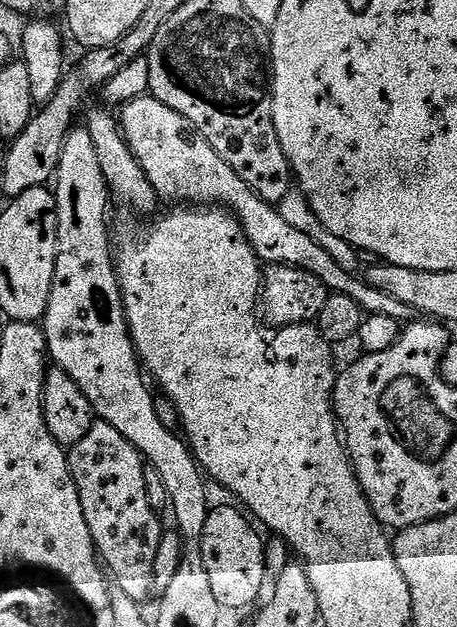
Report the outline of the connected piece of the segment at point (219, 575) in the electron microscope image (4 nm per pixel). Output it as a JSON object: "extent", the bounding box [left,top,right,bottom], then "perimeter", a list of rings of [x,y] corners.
{"extent":[202,505,266,611],"perimeter":[[[215,505],[204,524],[202,537],[204,568],[208,568],[212,593],[223,611],[248,609],[258,597],[263,597],[262,585],[266,582],[266,550],[262,538],[254,531],[255,523],[234,506]]]}

